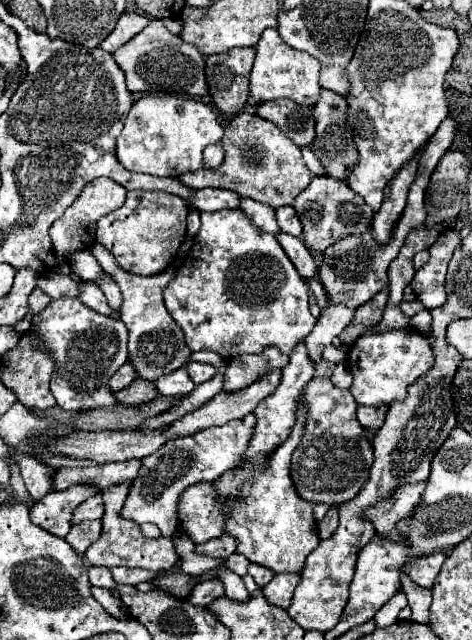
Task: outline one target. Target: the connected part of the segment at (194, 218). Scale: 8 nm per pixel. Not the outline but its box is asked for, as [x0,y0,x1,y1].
[187,207,201,237]

